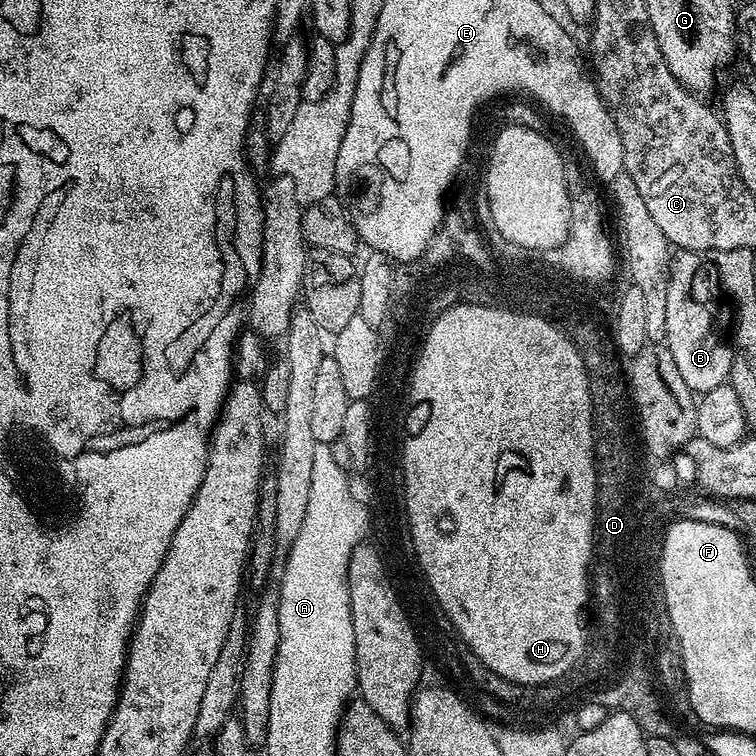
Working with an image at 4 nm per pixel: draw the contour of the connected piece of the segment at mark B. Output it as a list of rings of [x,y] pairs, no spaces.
[[[696,250],[673,251],[666,282],[666,343],[670,354],[674,354],[674,363],[678,366],[678,374],[682,374],[682,382],[686,382],[693,394],[703,394],[714,390],[714,386],[728,383],[734,359],[733,349],[728,349],[716,333],[711,310],[699,304],[692,293],[692,283],[700,272],[700,256],[701,253]]]

